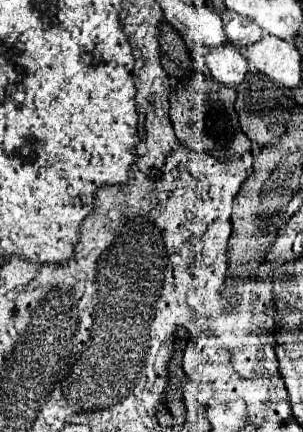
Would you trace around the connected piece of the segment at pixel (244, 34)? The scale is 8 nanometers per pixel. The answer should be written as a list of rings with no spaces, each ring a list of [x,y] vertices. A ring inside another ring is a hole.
[[[240,16],[240,24],[224,24],[224,30],[228,40],[236,48],[252,46],[262,38],[262,30],[250,18],[244,18],[244,16]]]

